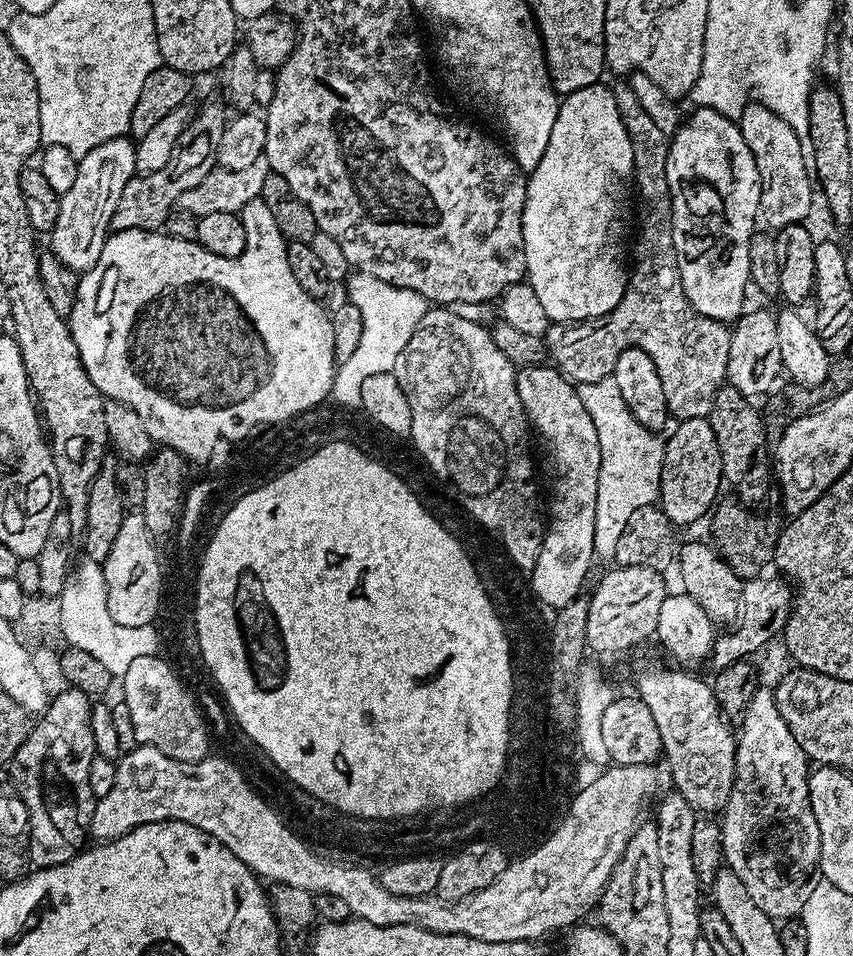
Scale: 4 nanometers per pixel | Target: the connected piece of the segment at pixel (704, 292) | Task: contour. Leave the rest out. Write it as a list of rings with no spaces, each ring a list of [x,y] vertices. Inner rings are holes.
[[[697,107],[695,111],[668,141],[666,182],[672,199],[672,249],[678,254],[678,270],[688,301],[706,318],[735,322],[746,308],[744,287],[747,289],[750,284],[748,243],[758,224],[760,175],[737,121],[729,120],[713,108]]]

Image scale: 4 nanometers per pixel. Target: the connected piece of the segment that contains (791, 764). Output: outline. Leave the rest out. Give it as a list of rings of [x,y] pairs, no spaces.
[[[760,686],[753,696],[748,698],[748,707],[745,709],[738,725],[740,725],[740,732],[738,728],[738,735],[736,736],[736,777],[732,783],[730,798],[722,809],[724,820],[722,819],[720,824],[722,846],[724,847],[724,864],[731,868],[734,874],[738,874],[738,878],[742,878],[742,886],[746,886],[750,898],[754,898],[754,906],[758,906],[758,910],[762,910],[777,922],[783,922],[799,917],[803,913],[806,898],[810,898],[810,894],[814,894],[814,886],[822,878],[820,875],[820,831],[818,830],[818,822],[814,818],[812,800],[808,796],[810,761],[805,756],[802,746],[798,746],[794,734],[790,734],[790,726],[786,726],[786,722],[778,710],[776,694],[771,687]]]

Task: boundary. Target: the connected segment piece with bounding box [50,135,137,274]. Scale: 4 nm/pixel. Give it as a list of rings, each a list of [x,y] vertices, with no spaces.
[[[122,135],[94,146],[94,150],[79,157],[74,186],[62,193],[58,222],[50,233],[50,251],[73,273],[83,274],[98,262],[98,254],[110,235],[118,198],[122,198],[126,182],[137,175],[135,163],[130,162],[135,155],[135,143],[127,135]]]

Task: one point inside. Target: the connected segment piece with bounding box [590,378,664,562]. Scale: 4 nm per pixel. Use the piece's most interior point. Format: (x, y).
(627, 482)

